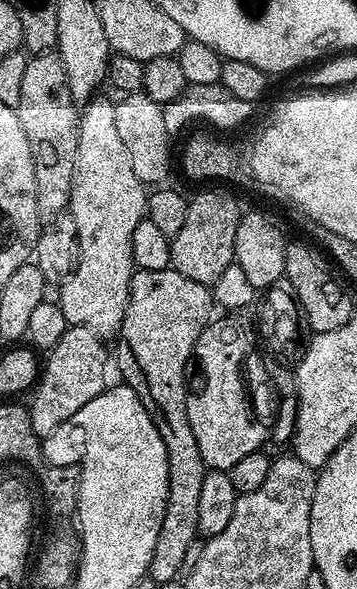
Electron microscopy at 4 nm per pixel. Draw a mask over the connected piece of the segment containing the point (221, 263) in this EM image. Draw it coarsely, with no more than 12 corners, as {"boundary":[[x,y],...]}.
{"boundary":[[200,193],[170,239],[171,268],[211,287],[235,262],[242,208]]}

